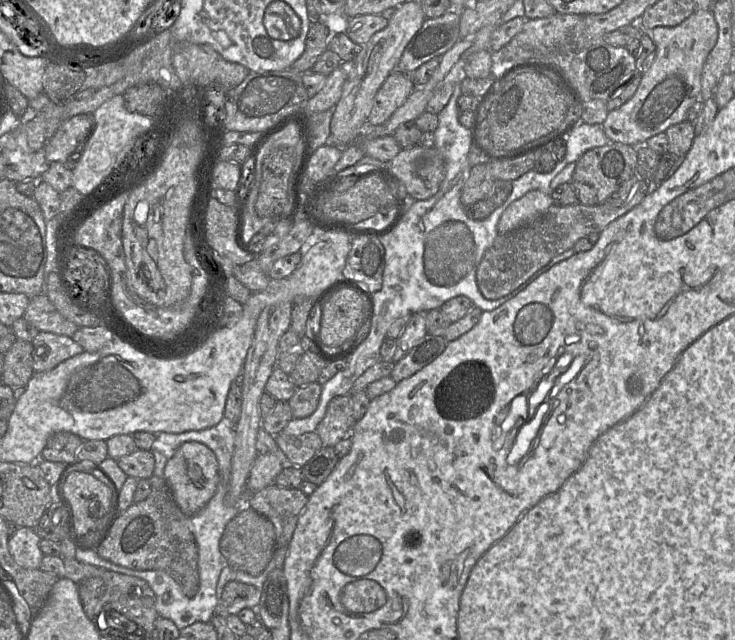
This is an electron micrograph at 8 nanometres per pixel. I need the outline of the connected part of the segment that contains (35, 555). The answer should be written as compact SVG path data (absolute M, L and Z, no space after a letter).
M10 525L8 547L19 566L26 569L39 569L44 556L39 546L40 540L34 528Z

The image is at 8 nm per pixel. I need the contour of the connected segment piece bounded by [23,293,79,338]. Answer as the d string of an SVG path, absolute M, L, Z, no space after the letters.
M45 293L30 298L23 318L38 331L51 332L71 338L79 328L57 311Z

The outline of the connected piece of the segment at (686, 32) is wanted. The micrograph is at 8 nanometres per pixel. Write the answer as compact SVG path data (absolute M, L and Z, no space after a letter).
M698 11L674 27L655 27L650 36L655 44L652 64L641 74L634 95L619 108L609 111L602 123L610 142L635 147L644 145L648 138L686 120L691 106L702 100L702 69L718 38L718 26L712 11Z

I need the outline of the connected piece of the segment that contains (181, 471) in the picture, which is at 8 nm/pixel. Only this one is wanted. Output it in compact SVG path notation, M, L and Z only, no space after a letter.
M185 442L167 460L164 479L173 499L188 518L200 512L216 493L219 484L219 465L214 452L199 442Z

